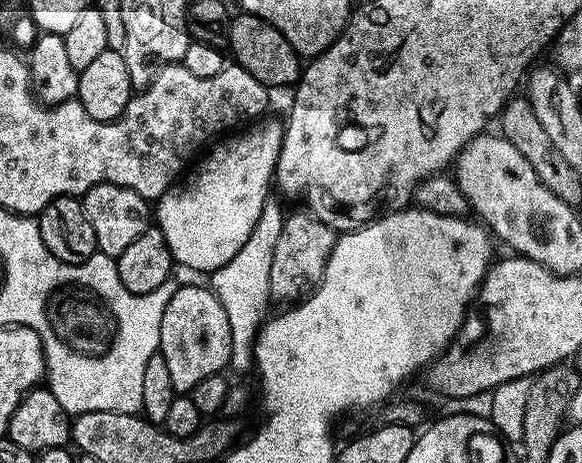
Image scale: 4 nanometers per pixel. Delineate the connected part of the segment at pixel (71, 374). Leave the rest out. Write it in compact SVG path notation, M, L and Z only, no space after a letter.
M173 281L160 284L152 292L142 294L142 300L130 300L130 310L128 316L124 316L124 346L120 346L116 360L108 360L106 364L100 362L84 362L84 360L56 360L52 378L44 378L45 385L56 396L56 401L60 403L60 408L71 416L82 413L100 412L101 410L114 410L117 413L138 414L142 408L144 400L144 364L148 364L150 357L159 353L160 344L160 320L164 320L164 308L168 308L168 300L172 300L176 289Z

